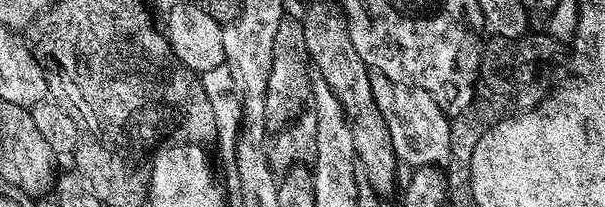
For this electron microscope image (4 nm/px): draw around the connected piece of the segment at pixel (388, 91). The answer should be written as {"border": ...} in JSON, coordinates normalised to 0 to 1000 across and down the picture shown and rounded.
{"border":[[[613,338],[612,367],[617,483],[623,483],[630,560],[636,560],[636,599],[643,618],[661,787],[673,797],[674,783],[679,812],[737,787],[744,754],[745,570],[722,502],[722,483],[716,483],[709,444],[663,415],[658,396],[643,386],[643,367],[636,367],[636,348],[628,338]]]}

